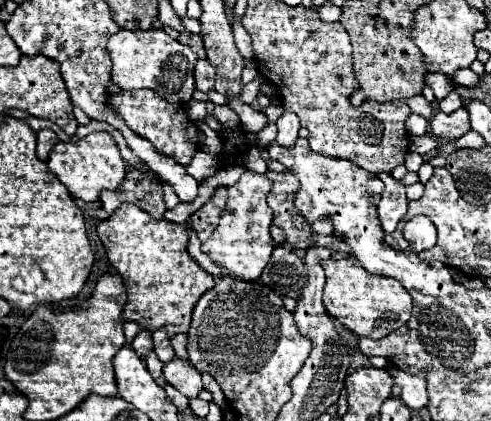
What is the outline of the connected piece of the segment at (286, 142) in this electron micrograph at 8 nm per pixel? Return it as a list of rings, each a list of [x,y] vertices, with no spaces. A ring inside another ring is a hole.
[[[283,112],[281,118],[277,120],[277,128],[279,128],[279,136],[277,136],[277,144],[281,146],[293,146],[299,138],[299,120],[293,112]]]

